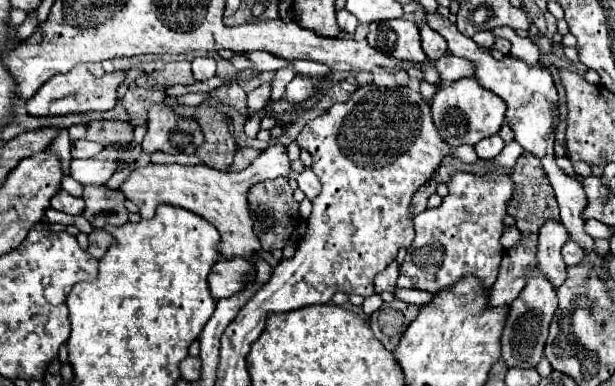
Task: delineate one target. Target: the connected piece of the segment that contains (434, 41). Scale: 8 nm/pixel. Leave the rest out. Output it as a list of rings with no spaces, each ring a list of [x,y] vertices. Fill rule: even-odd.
[[[426,23],[418,25],[420,37],[422,37],[422,49],[428,55],[430,61],[436,61],[446,53],[446,41],[442,41],[442,35],[434,29],[430,29]]]

